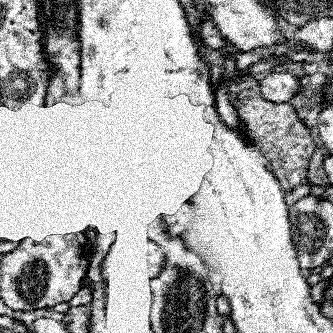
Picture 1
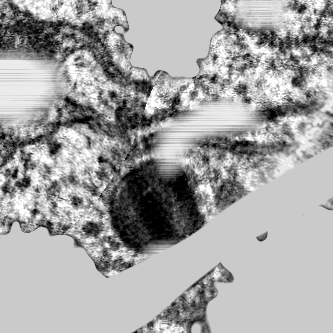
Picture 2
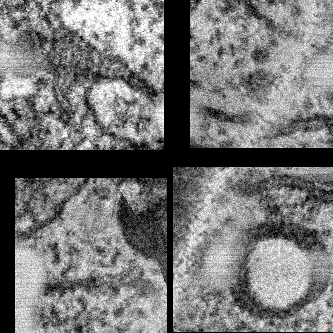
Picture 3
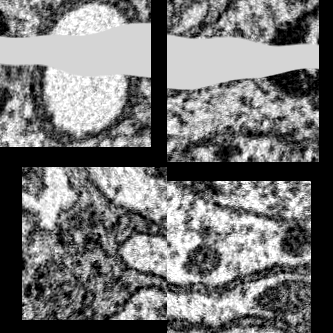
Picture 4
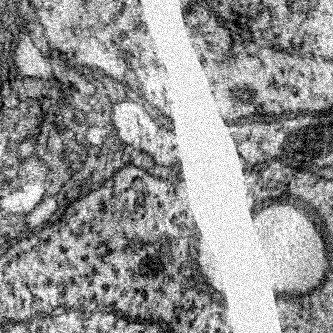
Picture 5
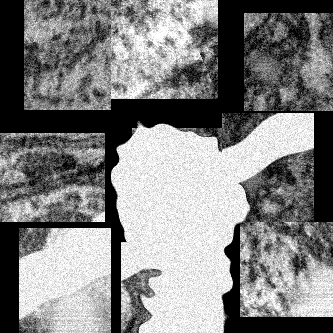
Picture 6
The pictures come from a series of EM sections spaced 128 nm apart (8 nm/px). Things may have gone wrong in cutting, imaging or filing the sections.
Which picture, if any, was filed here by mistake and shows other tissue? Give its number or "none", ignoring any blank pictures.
1

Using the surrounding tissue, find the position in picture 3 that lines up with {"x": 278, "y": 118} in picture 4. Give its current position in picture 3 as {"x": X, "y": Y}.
{"x": 142, "y": 273}

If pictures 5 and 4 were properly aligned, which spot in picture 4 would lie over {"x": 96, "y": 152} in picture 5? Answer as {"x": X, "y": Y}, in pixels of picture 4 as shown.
{"x": 125, "y": 276}

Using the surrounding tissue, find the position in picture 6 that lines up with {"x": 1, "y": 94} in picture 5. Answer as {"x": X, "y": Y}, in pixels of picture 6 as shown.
{"x": 324, "y": 65}

